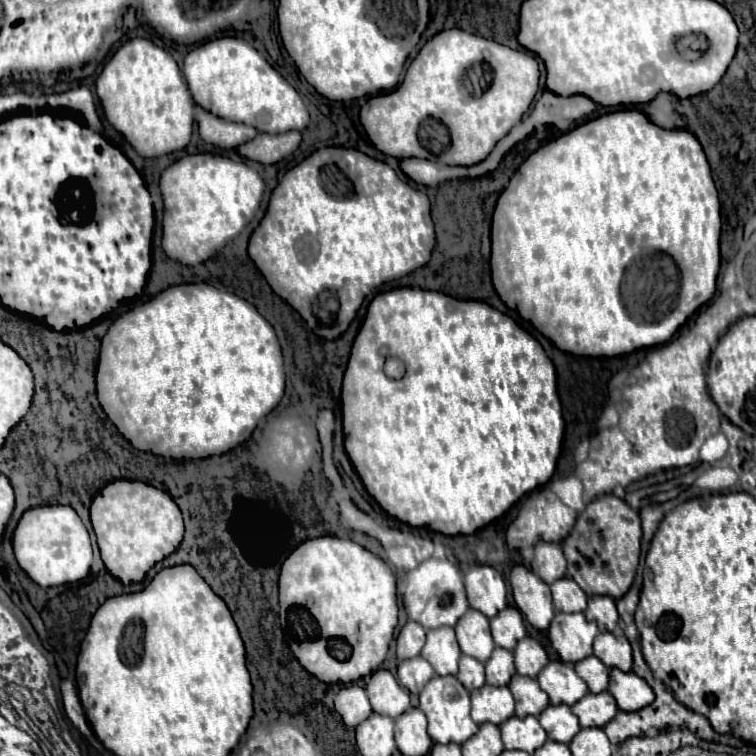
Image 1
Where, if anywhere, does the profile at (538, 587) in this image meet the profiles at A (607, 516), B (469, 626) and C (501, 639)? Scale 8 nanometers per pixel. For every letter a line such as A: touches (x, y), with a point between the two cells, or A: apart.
A: apart
B: apart
C: touches (521, 613)

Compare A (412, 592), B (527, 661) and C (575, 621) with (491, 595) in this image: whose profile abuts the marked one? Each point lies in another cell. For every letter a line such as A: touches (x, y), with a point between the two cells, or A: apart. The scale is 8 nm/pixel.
A: touches (466, 593)
B: apart
C: apart

